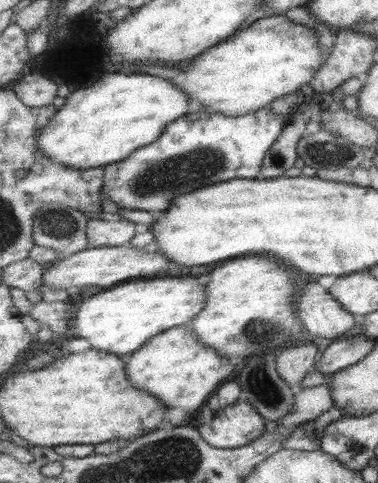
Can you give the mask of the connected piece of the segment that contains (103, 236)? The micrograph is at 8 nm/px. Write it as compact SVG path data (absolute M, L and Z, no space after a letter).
M112 217L92 218L89 228L90 246L130 246L138 234L137 229L137 224L127 219L114 221Z

